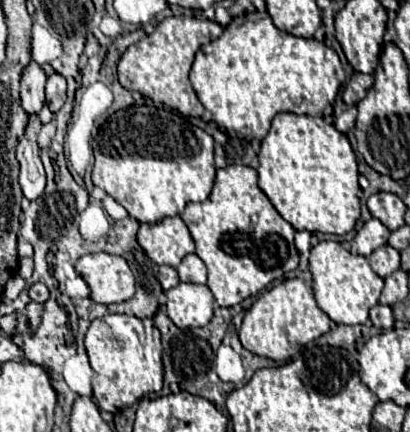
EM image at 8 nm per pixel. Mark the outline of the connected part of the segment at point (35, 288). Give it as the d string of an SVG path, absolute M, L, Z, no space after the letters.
M34 283L30 287L30 299L36 303L46 303L48 301L48 289L42 283Z

